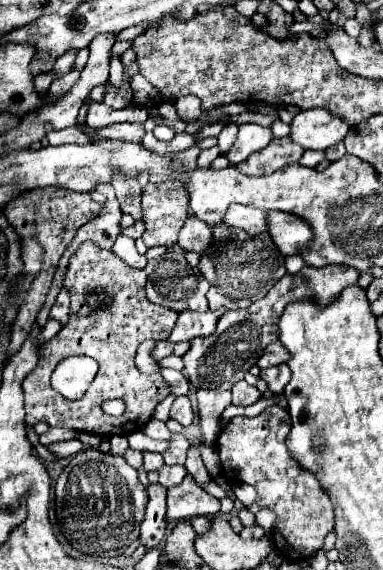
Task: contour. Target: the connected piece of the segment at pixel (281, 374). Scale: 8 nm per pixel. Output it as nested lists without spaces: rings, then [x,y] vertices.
[[[278,364],[260,372],[260,378],[266,382],[272,394],[282,394],[284,386],[290,382],[290,368],[286,364]]]

